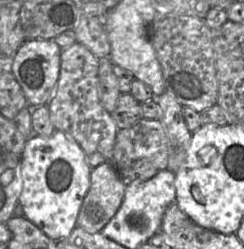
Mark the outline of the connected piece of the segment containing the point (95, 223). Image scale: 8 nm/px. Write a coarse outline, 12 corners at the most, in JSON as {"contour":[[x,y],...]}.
{"contour":[[110,161],[92,168],[77,227],[100,232],[118,211],[124,180]]}

